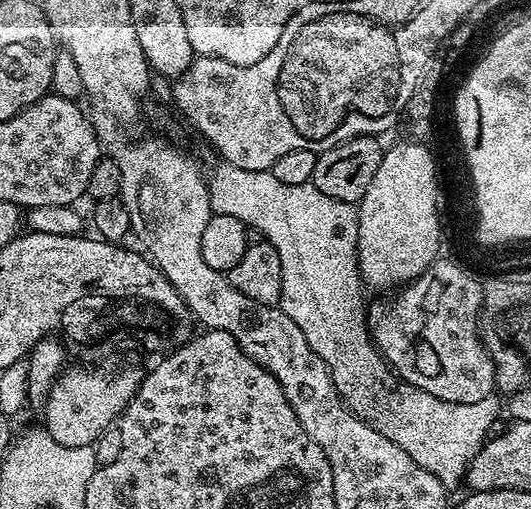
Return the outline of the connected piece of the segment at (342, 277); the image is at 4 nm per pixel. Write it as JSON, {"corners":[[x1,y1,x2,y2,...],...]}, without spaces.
{"corners":[[221,162,208,175,209,203,214,214,235,216,245,226,259,228,263,232,266,242,279,252,279,264,283,268,283,292,279,303,281,311,291,320,295,320,299,332,311,344,315,356,327,364,331,380,341,394,341,399,349,407,349,411,363,421,375,432,387,436,419,468,427,468,435,480,439,480,446,488,461,486,465,480,465,473,475,460,479,448,485,445,490,437,497,417,503,414,503,402,496,393,483,396,483,400,474,400,471,404,455,404,447,400,439,400,423,388,415,388,411,384,401,381,389,369,388,362,381,357,376,346,373,345,373,335,369,332,367,321,367,301,361,295,363,283,361,269,357,266,357,245,359,244,359,216,357,206,351,202,335,200,335,196,326,196,319,192,312,182,307,184,282,184,275,180,275,176,268,170,248,170,235,168,230,162]]}

